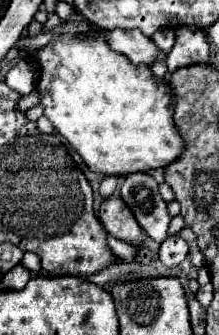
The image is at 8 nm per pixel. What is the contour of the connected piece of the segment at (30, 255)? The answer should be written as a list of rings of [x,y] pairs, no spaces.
[[[25,252],[21,264],[30,271],[36,272],[38,275],[41,275],[46,278],[61,277],[64,274],[50,274],[45,272],[40,264],[40,257],[33,252]]]

